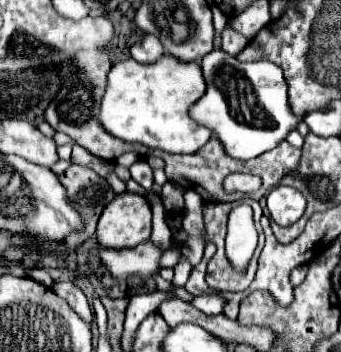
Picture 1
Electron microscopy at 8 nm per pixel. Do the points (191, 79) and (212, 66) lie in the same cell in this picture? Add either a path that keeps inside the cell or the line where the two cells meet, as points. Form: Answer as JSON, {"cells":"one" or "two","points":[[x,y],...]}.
{"cells":"two","points":[[200,63],[207,89],[205,94],[189,108],[188,113],[199,126],[208,128],[212,132],[212,137]]}

